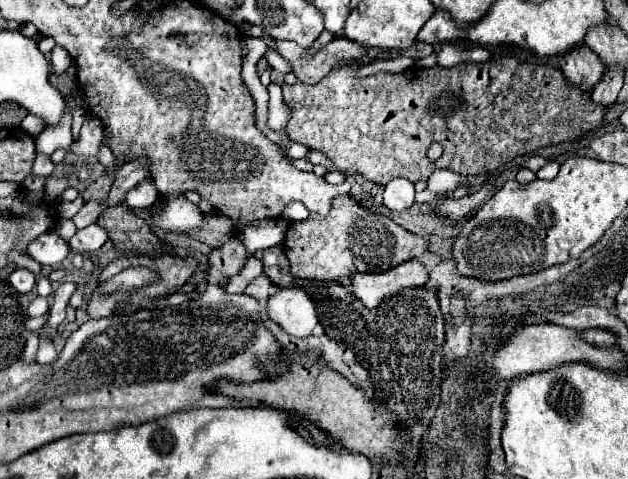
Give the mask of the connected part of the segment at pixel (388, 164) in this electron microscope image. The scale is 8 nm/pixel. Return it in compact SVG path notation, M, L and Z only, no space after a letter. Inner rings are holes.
M498 55L486 63L460 63L454 67L412 67L404 73L374 73L368 77L358 77L358 71L364 67L362 61L354 61L354 63L344 63L340 67L334 67L320 83L316 85L308 85L308 83L296 83L296 85L282 85L284 91L284 99L286 103L292 107L292 119L286 127L288 135L292 141L306 145L308 149L316 149L320 153L324 153L332 163L334 169L338 171L348 171L348 169L356 169L358 175L362 175L364 179L378 183L378 185L386 185L390 179L396 177L404 177L410 179L412 183L418 179L428 179L430 173L436 167L444 167L450 171L456 171L460 175L476 175L476 173L486 173L486 171L496 171L498 167L502 167L504 163L510 163L516 157L522 157L526 153L534 153L540 147L546 145L556 145L556 143L566 143L566 141L576 141L582 133L598 127L604 121L604 115L608 111L608 107L598 107L598 103L594 103L590 99L590 93L586 91L578 91L578 87L574 87L560 69L550 67L550 65L536 65L536 63L528 63L522 61L516 55ZM432 143L440 143L444 147L442 157L436 163L430 163L426 157L426 151Z

